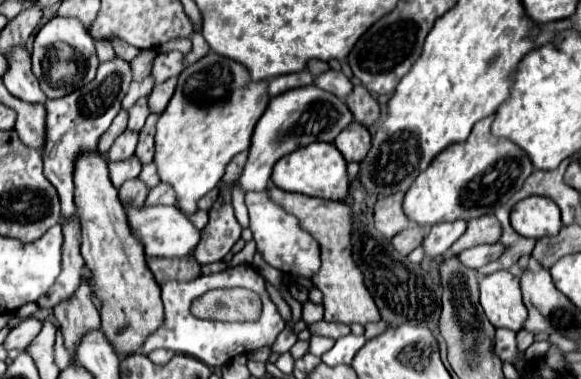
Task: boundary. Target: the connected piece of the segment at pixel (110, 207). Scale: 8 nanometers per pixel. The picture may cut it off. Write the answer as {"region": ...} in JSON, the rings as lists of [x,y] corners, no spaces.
{"region":[[[84,151],[74,163],[74,201],[82,225],[82,257],[94,273],[94,289],[98,289],[98,299],[102,301],[102,331],[120,357],[126,357],[142,347],[150,331],[158,329],[164,307],[160,285],[148,267],[144,247],[128,225],[118,189],[108,175],[108,163],[98,151]]]}

